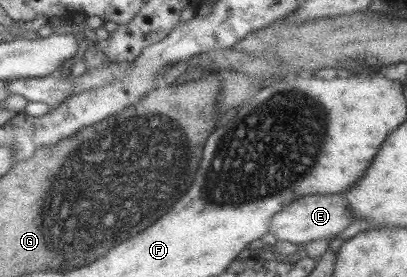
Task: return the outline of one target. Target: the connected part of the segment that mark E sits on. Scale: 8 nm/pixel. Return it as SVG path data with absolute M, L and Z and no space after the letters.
M341 194L306 195L298 197L282 208L282 210L276 212L276 215L270 219L270 229L268 231L274 235L275 240L286 240L286 242L296 245L312 240L333 238L352 222L350 205Z

